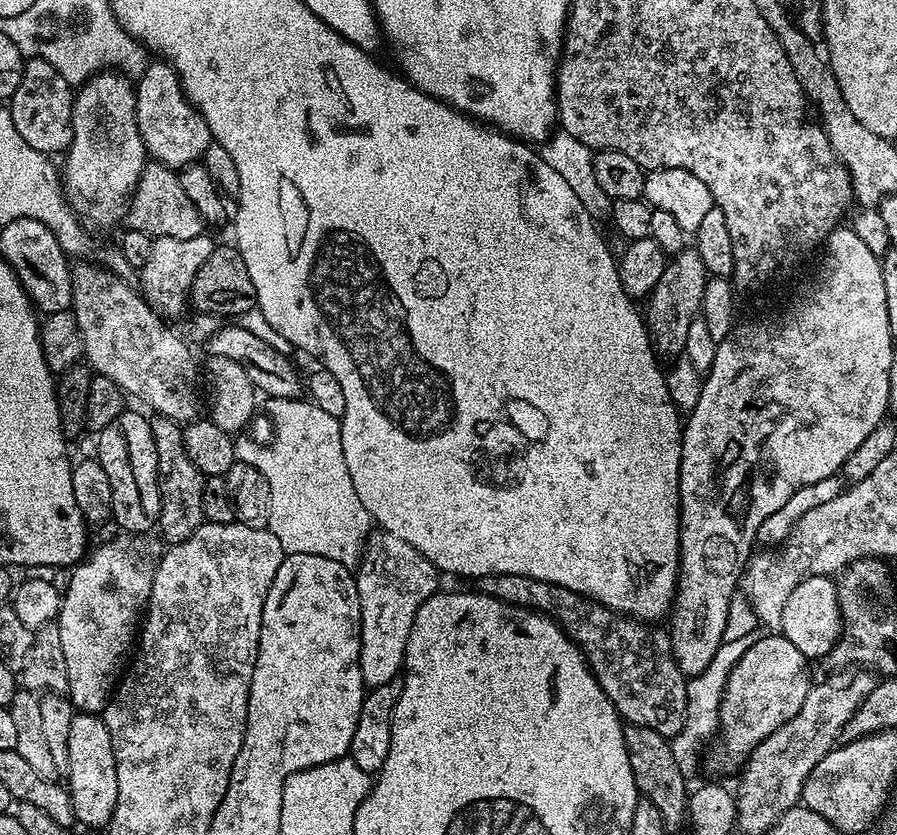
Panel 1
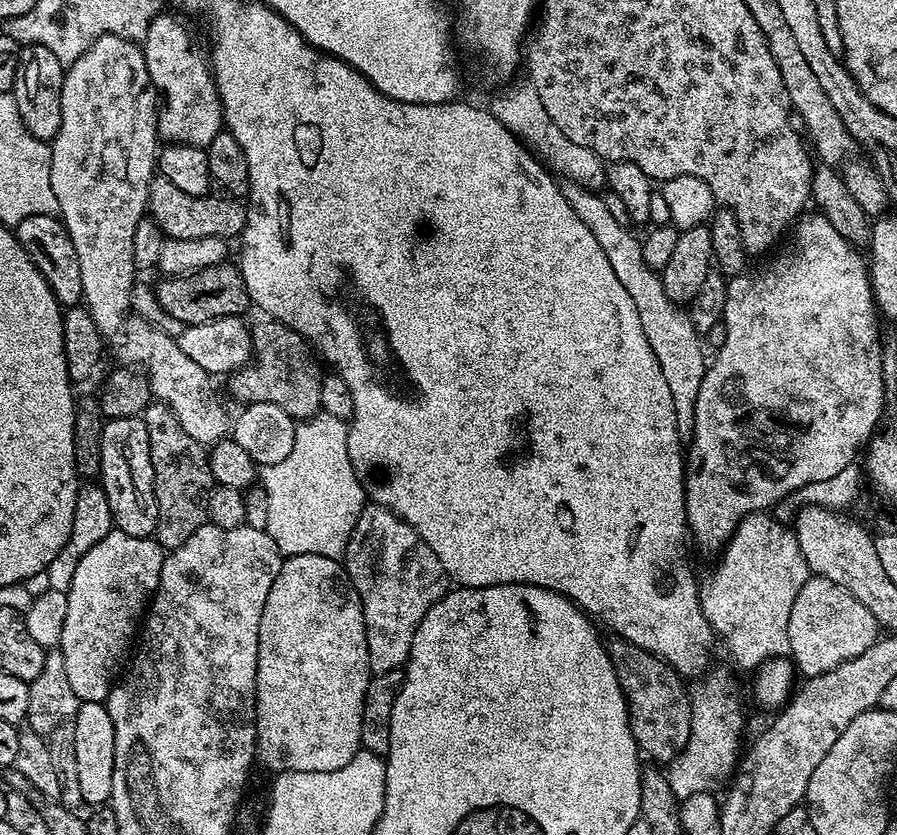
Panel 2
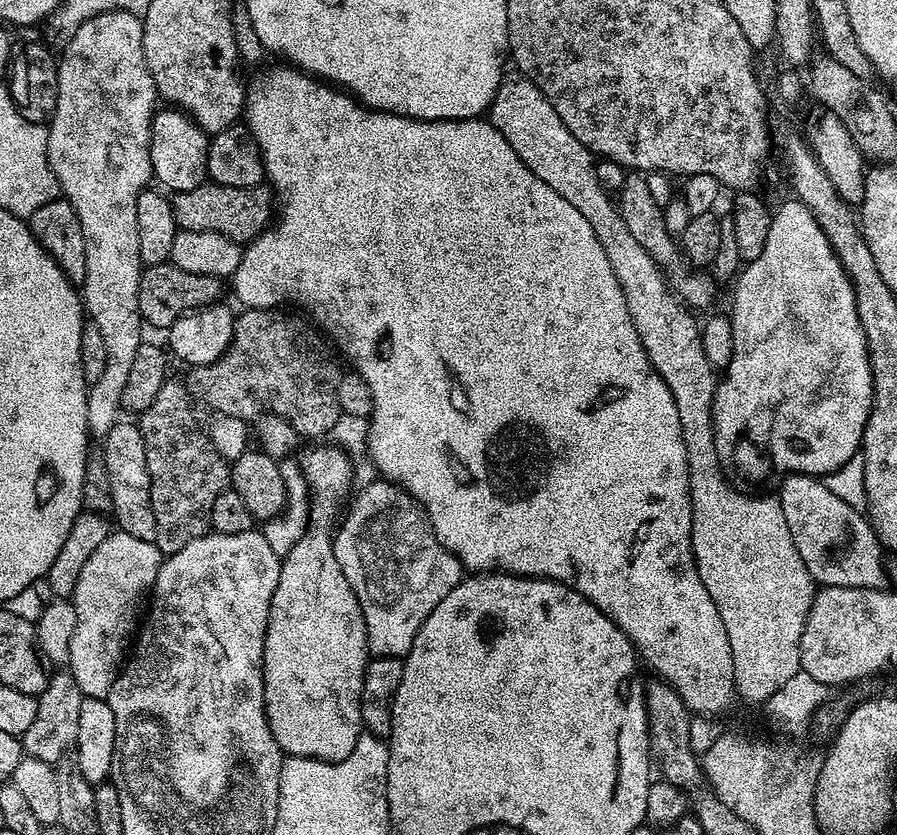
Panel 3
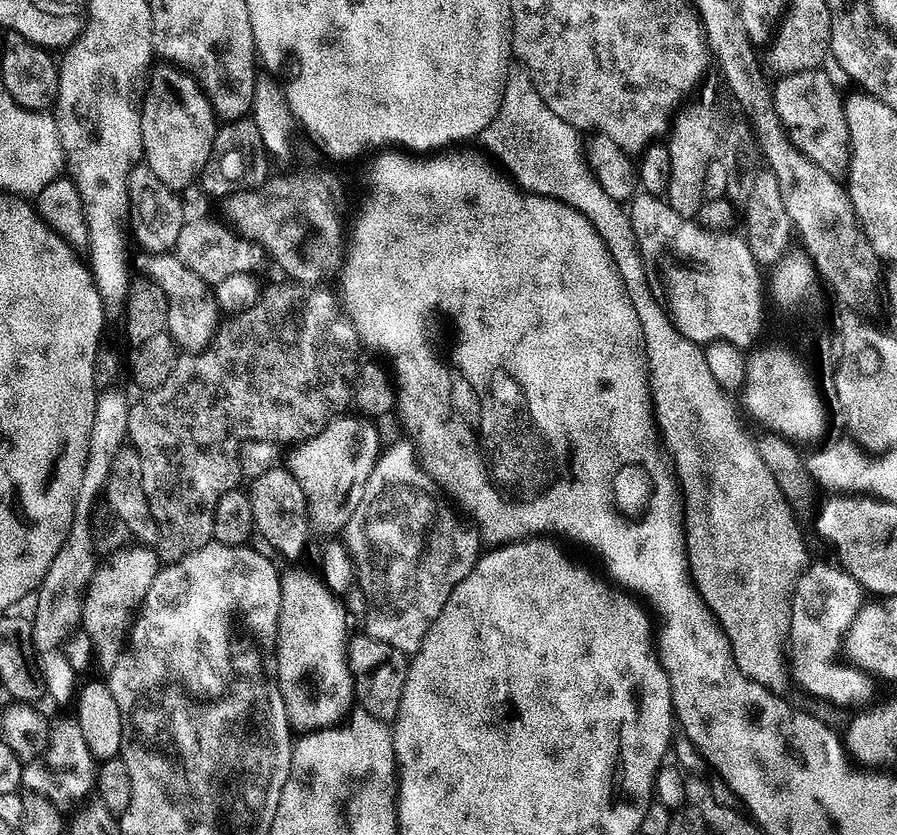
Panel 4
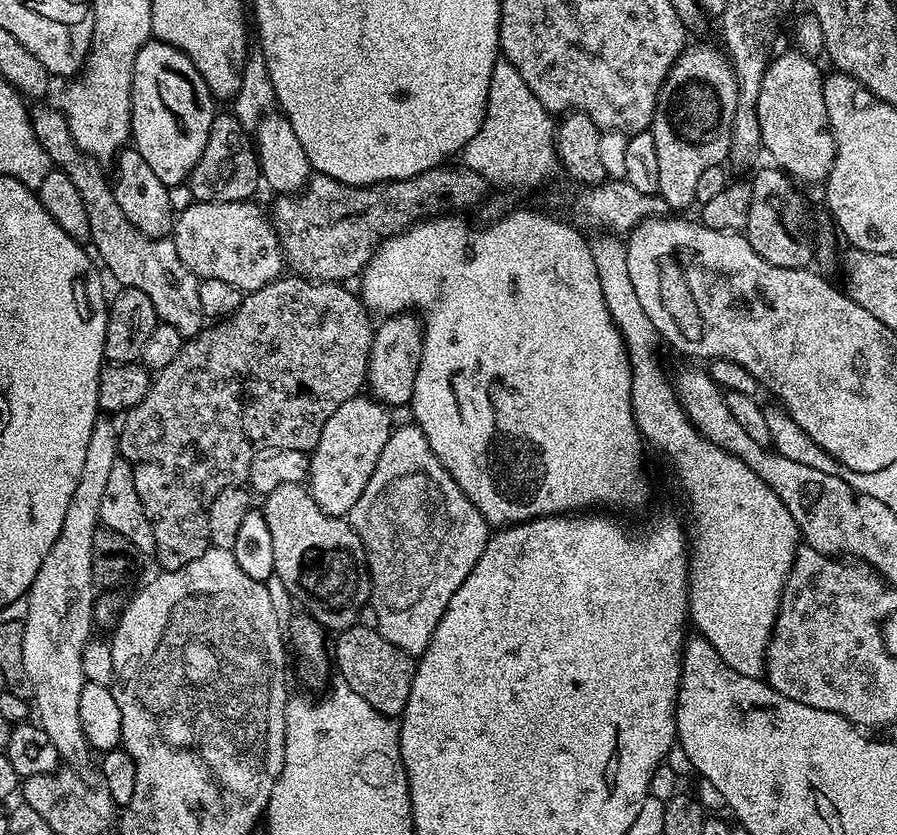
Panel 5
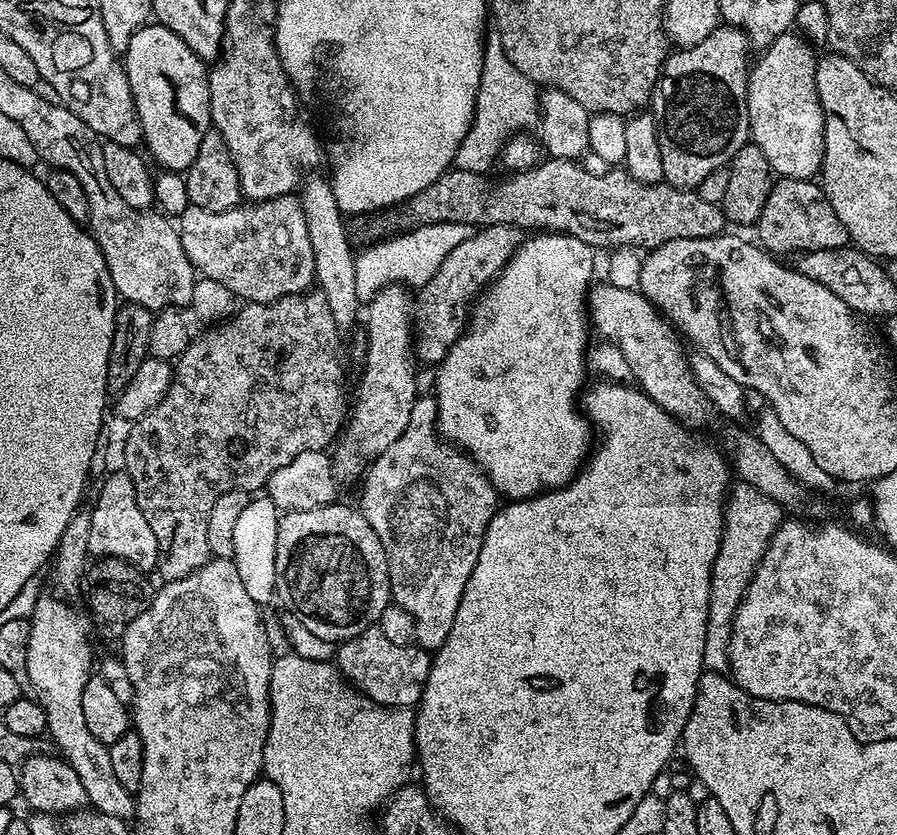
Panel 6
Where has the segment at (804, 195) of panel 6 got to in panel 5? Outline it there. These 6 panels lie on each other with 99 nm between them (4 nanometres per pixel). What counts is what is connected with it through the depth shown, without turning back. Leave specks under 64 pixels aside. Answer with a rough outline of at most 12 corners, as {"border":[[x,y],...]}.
{"border":[[775,166],[750,176],[746,229],[770,266],[814,260],[808,204]]}

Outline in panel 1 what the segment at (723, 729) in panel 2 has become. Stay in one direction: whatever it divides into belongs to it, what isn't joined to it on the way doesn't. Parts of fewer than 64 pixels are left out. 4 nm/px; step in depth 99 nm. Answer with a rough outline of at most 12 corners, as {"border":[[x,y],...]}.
{"border":[[726,638],[710,666],[688,680],[684,725],[671,737],[674,762],[692,778],[700,747],[719,729],[738,659],[760,640]]}

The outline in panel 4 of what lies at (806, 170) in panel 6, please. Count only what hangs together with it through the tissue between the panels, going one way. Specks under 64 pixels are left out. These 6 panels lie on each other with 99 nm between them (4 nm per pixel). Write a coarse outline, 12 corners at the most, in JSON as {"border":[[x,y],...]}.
{"border":[[822,71],[779,77],[772,101],[796,149],[848,171],[844,100]]}

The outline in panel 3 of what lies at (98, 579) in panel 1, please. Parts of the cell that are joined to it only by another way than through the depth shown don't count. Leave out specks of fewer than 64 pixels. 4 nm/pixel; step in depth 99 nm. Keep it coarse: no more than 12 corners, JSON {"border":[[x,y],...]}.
{"border":[[112,530],[78,574],[66,665],[114,686],[156,587],[155,542]]}

